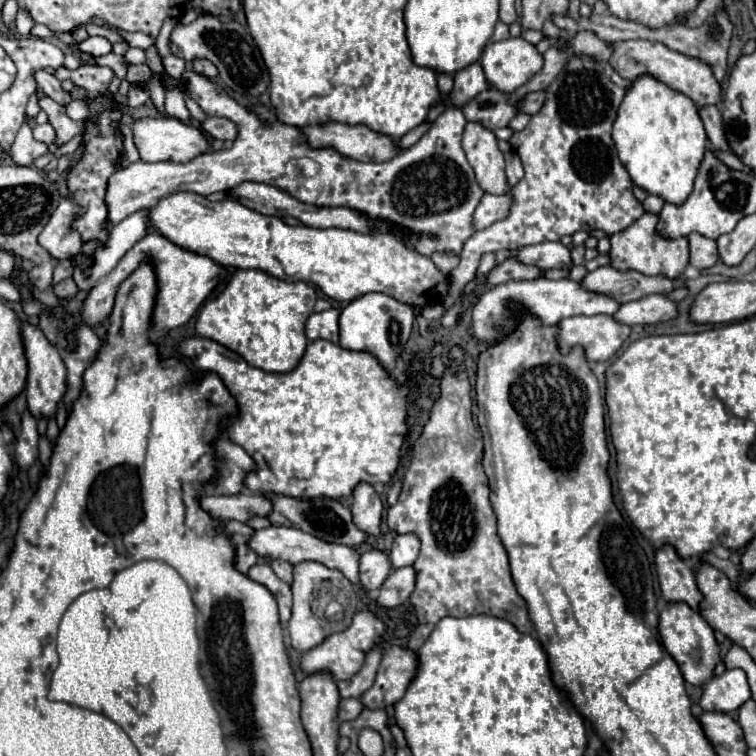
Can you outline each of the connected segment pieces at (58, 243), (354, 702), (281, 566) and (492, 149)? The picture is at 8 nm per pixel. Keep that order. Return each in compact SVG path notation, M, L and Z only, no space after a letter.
M63 199L59 203L59 207L53 211L53 215L47 221L47 225L43 227L43 231L39 233L37 241L43 249L49 251L51 257L71 259L71 257L79 255L81 239L79 239L79 233L75 229L71 229L71 223L77 213L81 213L81 209L75 203L71 203L69 199Z
M343 699L339 703L339 721L351 721L357 719L357 715L363 711L363 703L359 699Z
M277 559L277 561L271 563L271 567L273 567L273 571L275 571L275 575L277 575L279 579L283 579L285 583L291 583L291 571L293 571L293 565L291 565L289 561Z
M469 121L463 133L463 149L469 165L475 169L477 183L483 191L501 195L509 191L505 177L503 153L497 147L497 137L481 123Z

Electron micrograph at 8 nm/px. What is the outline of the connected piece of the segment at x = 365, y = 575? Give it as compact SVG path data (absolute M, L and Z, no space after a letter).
M371 549L367 553L361 553L361 561L359 561L361 575L359 577L361 577L361 585L367 591L379 589L391 569L393 567L391 567L391 559L387 553L383 553L379 549Z

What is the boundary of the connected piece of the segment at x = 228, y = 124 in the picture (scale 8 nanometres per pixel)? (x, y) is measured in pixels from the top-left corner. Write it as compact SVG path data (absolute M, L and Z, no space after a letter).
M209 117L201 129L209 135L209 137L215 137L215 139L235 139L237 137L237 123L231 121L231 119L225 119L225 117Z

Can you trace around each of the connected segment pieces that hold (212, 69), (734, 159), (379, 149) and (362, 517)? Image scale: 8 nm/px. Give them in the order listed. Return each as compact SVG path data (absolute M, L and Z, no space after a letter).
M201 59L201 61L193 61L193 69L197 71L197 73L201 73L201 75L205 75L205 77L209 77L209 79L215 79L217 77L217 67L211 63L211 61L207 61L207 59Z
M715 151L715 153L717 153L717 157L719 157L730 169L743 171L745 173L751 172L751 169L744 165L740 158L733 153L724 151Z
M329 123L325 127L305 127L309 145L333 145L345 157L357 161L389 161L403 149L397 147L397 139L377 133L367 125L341 125Z
M365 483L357 485L357 489L353 491L351 513L353 513L353 523L361 531L365 531L367 535L379 537L383 505L381 505L381 499L377 497L377 493L371 485L365 485Z

